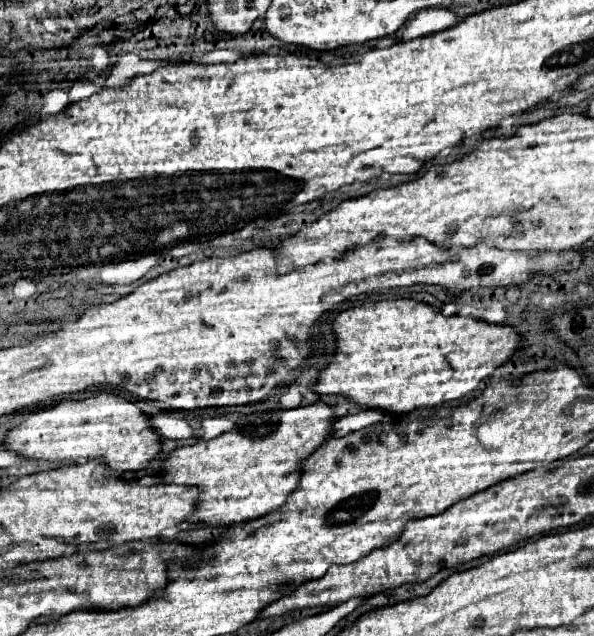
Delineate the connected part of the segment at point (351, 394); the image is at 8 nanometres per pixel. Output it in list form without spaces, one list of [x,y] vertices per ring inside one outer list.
[[[405,298],[357,304],[355,308],[341,312],[333,320],[333,336],[337,346],[335,358],[317,376],[313,392],[319,396],[345,396],[361,408],[381,410],[387,414],[405,414],[417,408],[435,408],[471,394],[477,384],[491,376],[493,370],[497,370],[501,364],[505,364],[521,344],[519,334],[513,326],[497,326],[463,316],[445,318],[433,306]]]

